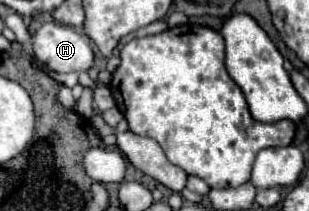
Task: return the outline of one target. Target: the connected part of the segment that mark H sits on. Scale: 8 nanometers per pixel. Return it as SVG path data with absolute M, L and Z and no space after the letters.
M56 21L44 23L34 33L34 53L52 71L88 71L94 63L92 47L86 37L72 27L64 27Z

